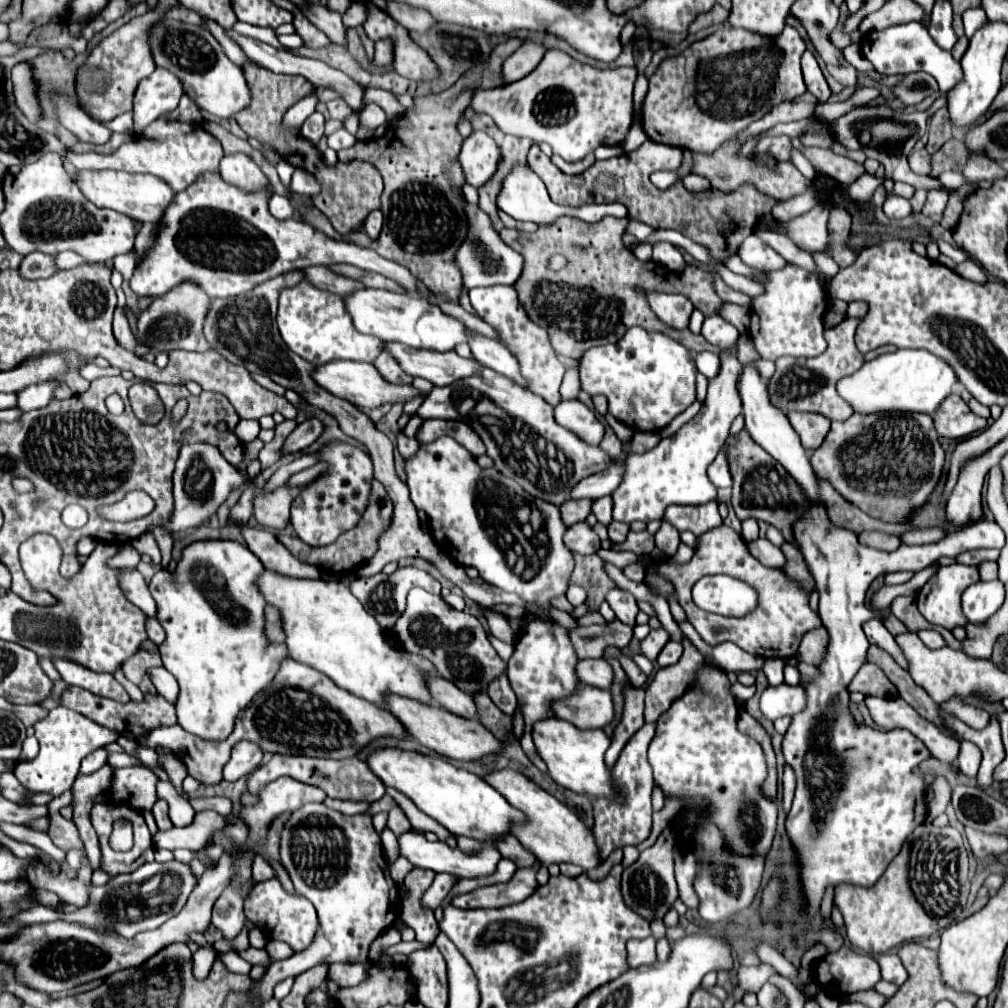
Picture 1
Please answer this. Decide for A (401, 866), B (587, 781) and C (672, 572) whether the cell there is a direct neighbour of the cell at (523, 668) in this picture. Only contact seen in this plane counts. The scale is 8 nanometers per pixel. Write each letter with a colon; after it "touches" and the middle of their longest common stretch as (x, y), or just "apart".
A: apart
B: touches (534, 744)
C: apart

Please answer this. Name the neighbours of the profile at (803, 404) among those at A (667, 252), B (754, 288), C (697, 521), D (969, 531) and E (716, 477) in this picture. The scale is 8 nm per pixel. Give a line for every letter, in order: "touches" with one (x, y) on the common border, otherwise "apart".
A: apart
B: apart
C: apart
D: touches (771, 403)
E: apart

